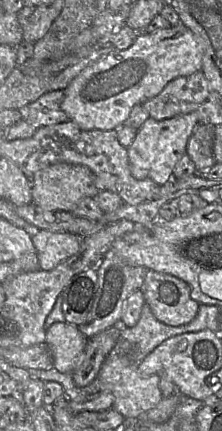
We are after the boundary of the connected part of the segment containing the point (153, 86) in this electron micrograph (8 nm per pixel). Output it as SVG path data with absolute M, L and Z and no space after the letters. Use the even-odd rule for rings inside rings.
M181 23L152 33L141 32L130 47L99 58L78 74L64 89L61 109L68 115L69 120L83 130L118 130L135 105L143 104L159 94L171 80L200 71L202 59L201 41Z

